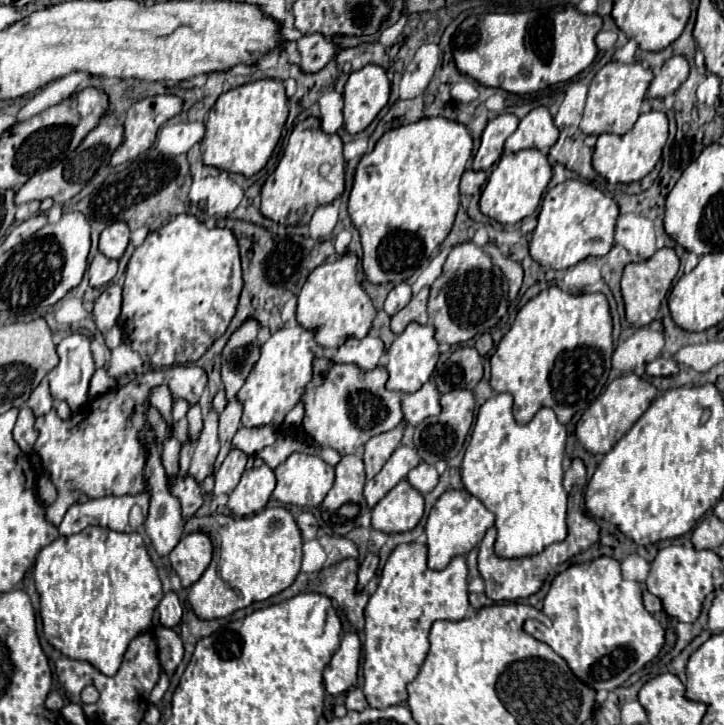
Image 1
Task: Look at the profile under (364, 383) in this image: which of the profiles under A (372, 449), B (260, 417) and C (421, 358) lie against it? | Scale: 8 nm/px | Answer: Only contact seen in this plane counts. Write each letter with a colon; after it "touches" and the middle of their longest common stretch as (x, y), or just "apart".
A: touches (381, 433)
B: touches (312, 376)
C: touches (387, 381)

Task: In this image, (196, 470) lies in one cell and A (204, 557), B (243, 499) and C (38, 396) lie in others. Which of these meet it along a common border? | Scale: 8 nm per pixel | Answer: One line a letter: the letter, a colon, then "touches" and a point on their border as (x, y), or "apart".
A: apart
B: apart
C: apart

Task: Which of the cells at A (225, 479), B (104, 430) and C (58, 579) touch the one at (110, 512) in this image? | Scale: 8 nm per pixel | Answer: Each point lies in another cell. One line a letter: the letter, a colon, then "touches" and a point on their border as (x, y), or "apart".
A: apart
B: touches (118, 495)
C: touches (92, 525)

